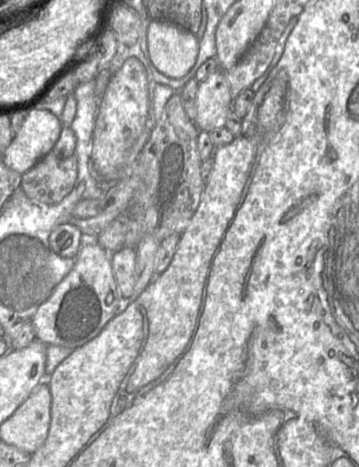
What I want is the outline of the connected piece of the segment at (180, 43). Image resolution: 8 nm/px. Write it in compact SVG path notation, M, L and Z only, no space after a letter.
M151 19L147 46L152 65L170 78L180 78L189 73L199 53L196 35L165 20Z

